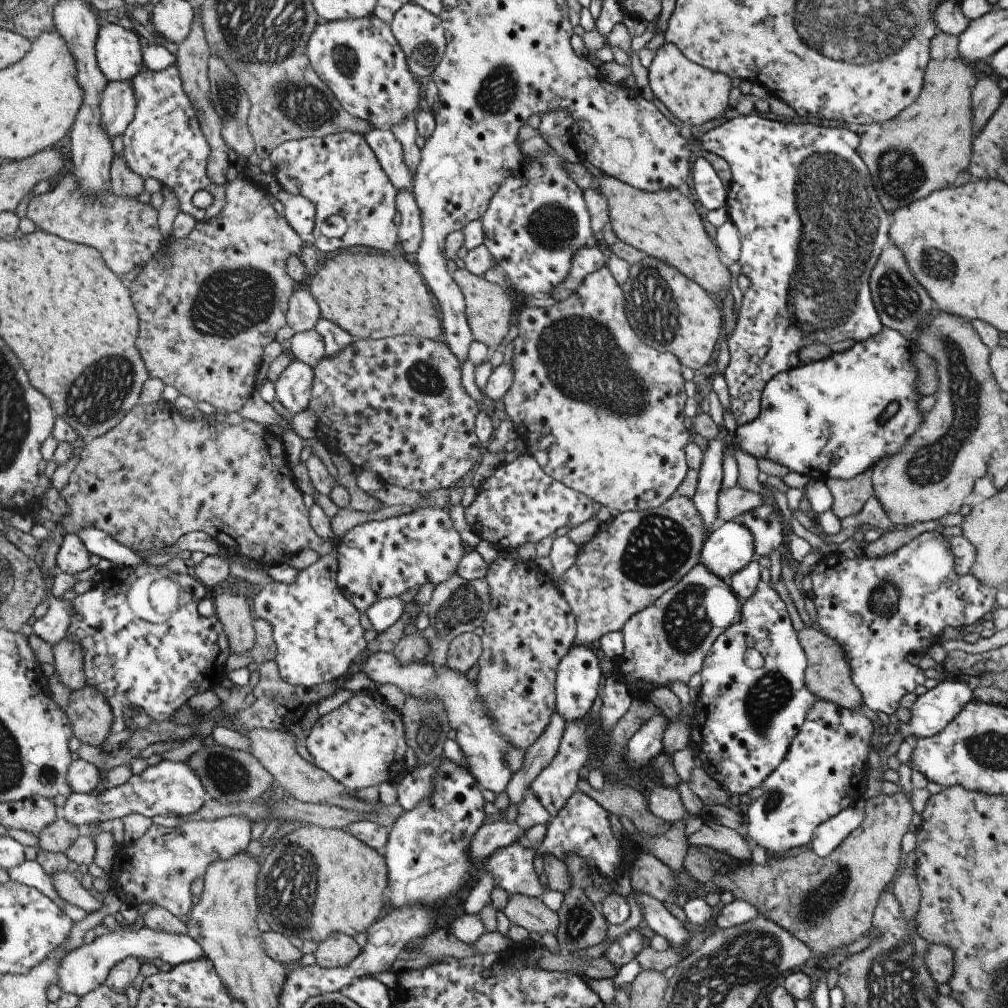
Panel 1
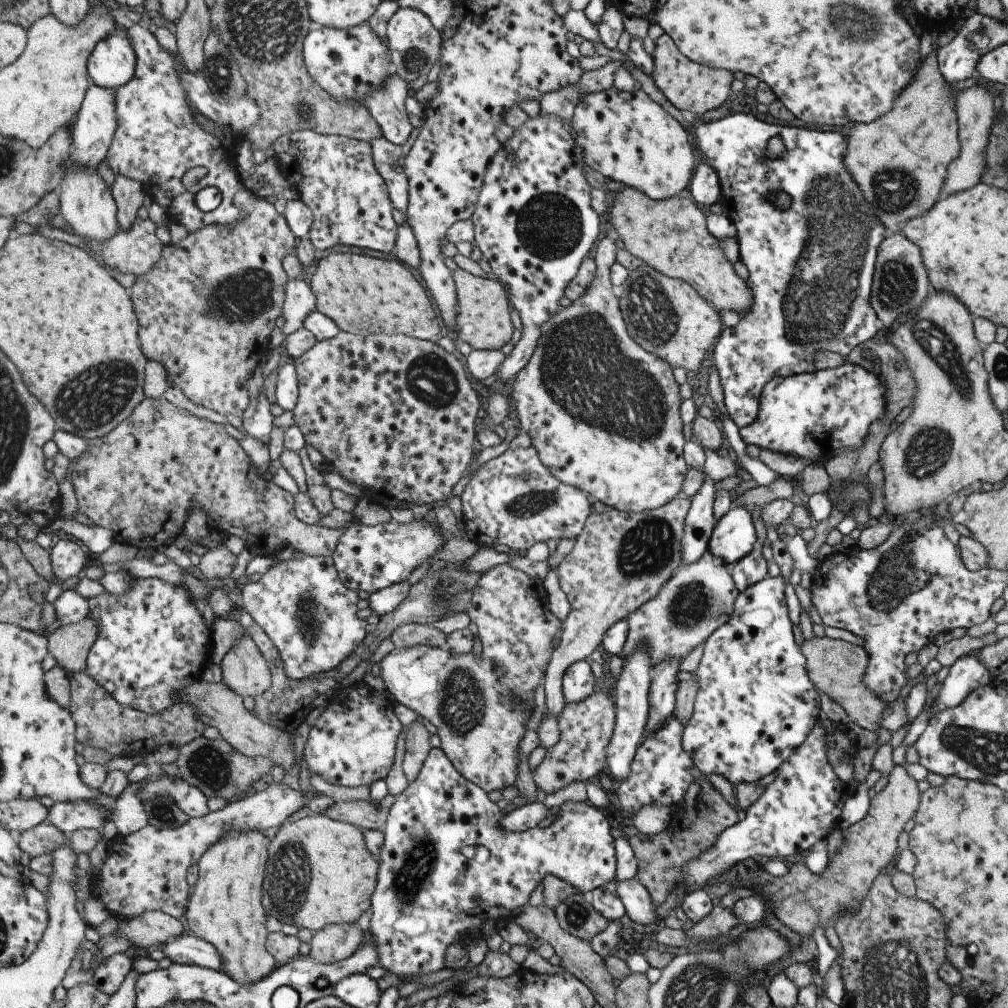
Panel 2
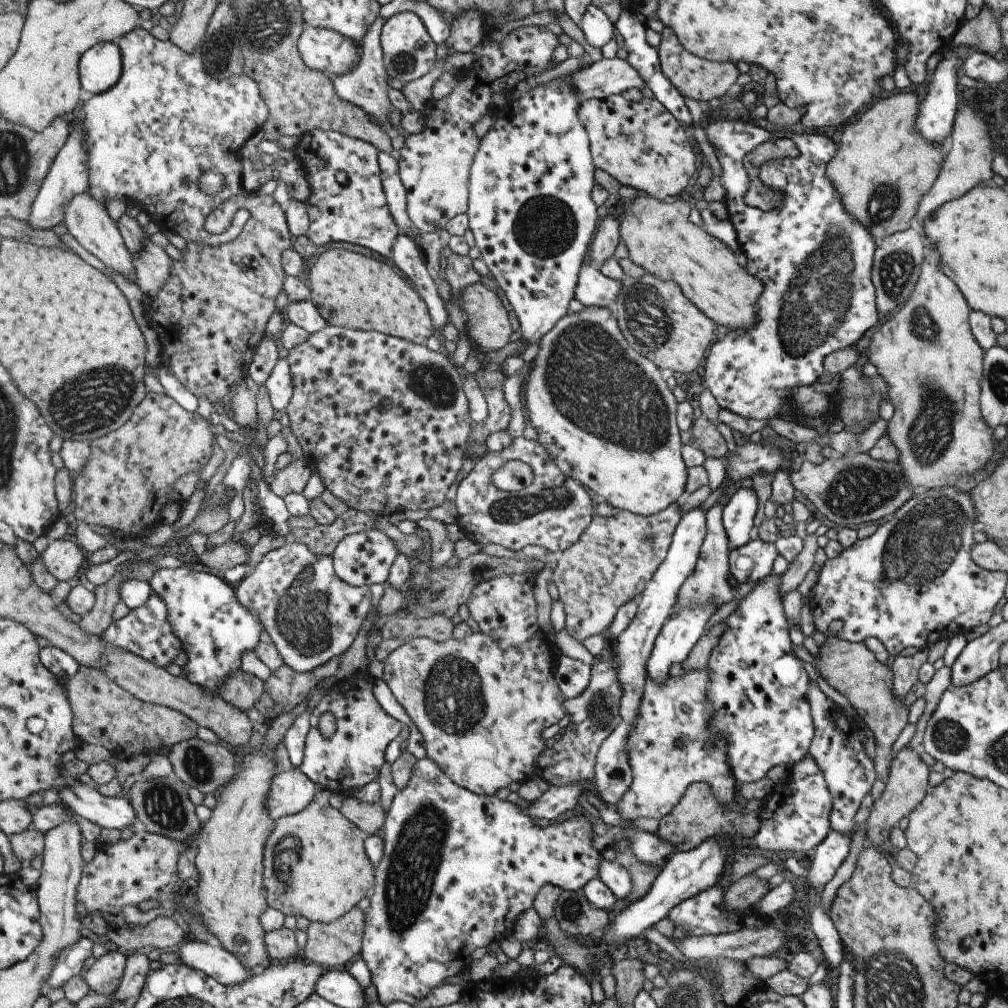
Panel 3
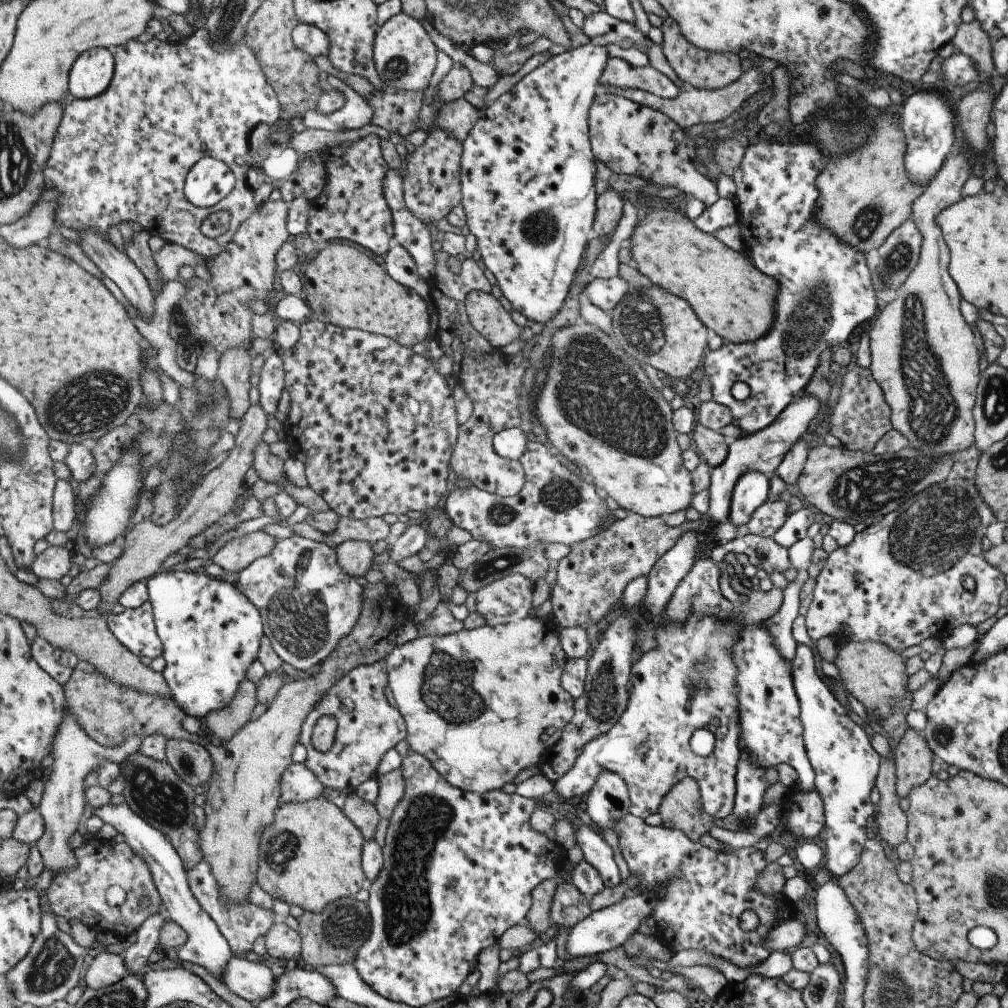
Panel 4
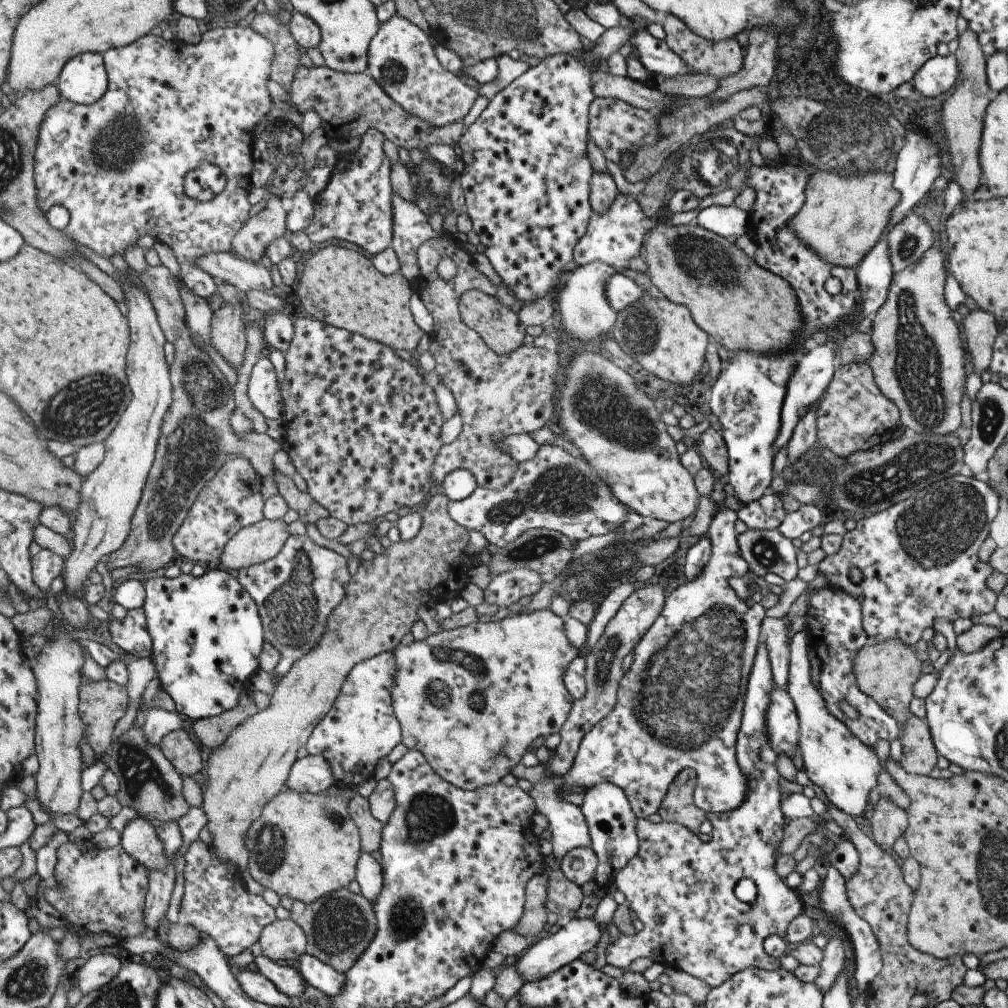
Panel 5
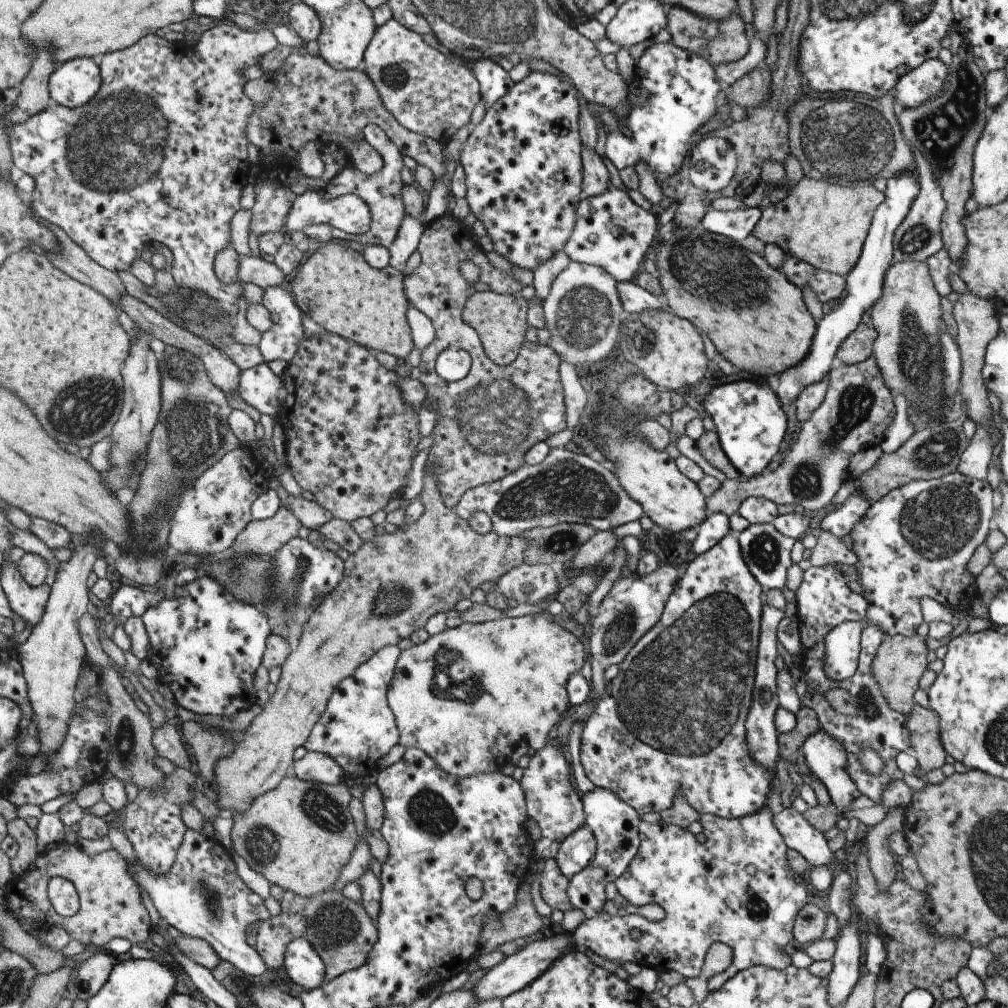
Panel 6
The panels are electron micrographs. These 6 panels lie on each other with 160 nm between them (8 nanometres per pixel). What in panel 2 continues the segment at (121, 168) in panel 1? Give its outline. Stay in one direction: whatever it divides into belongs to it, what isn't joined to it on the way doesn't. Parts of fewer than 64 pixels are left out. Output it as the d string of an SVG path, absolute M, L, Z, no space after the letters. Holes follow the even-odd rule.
M116 175L111 187L118 206L119 225L121 229L131 228L139 208L145 204L147 192L141 181L125 175Z

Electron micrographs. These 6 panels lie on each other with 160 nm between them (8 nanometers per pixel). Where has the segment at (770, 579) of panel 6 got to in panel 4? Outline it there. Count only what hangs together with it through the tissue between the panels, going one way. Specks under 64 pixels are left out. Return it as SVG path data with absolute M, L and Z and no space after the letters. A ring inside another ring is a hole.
M749 533L721 544L715 543L709 554L707 548L701 554L714 563L728 560L732 554L739 553L745 554L748 563L763 570L766 576L772 572L783 574L790 568L786 548L779 546L771 537L760 537Z

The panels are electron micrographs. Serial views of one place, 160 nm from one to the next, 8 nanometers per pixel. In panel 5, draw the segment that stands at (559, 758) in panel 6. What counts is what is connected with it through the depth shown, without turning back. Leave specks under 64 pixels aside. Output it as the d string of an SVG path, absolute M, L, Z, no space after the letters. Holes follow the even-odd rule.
M548 776L531 787L528 795L534 800L536 812L543 814L551 832L552 854L561 859L569 849L590 848L590 836L584 816L578 806L567 803L557 795L559 787L553 786Z

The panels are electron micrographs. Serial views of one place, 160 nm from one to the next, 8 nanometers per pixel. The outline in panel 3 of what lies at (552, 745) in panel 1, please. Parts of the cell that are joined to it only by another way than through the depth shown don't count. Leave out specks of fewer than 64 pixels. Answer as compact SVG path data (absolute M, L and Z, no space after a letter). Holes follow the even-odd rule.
M672 505L652 515L636 515L627 511L618 511L609 517L594 514L579 538L557 554L549 580L557 588L558 599L563 603L565 611L565 632L573 640L581 643L593 634L601 634L611 624L617 609L644 591L645 585L665 558L676 518L677 513Z

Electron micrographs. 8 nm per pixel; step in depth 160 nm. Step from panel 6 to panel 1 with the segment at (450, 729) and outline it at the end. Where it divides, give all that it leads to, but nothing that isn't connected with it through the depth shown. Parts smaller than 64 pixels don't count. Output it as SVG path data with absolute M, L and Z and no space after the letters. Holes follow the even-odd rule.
M385 651L369 653L364 657L361 654L358 661L361 671L377 684L394 684L403 690L403 694L407 697L415 695L422 699L441 699L446 706L452 730L456 732L455 742L468 764L465 768L480 784L479 788L486 788L494 794L506 790L508 783L511 782L511 771L505 762L504 750L511 746L492 727L492 719L482 707L482 700L477 698L475 682L467 681L465 675L457 675L449 666L436 669L423 661L401 665L394 653Z

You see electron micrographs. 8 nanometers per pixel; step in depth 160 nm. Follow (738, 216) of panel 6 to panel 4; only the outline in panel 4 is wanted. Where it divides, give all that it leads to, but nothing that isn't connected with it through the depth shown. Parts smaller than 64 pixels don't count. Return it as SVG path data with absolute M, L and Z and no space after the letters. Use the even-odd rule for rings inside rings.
M718 198L692 220L699 230L709 234L718 228L735 225L737 222L738 212L732 198Z

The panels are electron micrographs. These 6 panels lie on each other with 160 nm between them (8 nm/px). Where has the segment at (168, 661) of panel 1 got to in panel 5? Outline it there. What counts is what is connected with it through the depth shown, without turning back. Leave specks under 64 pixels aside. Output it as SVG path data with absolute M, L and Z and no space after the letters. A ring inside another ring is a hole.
M144 608L131 609L122 619L114 619L109 624L109 631L114 643L125 653L137 659L152 656L154 646Z

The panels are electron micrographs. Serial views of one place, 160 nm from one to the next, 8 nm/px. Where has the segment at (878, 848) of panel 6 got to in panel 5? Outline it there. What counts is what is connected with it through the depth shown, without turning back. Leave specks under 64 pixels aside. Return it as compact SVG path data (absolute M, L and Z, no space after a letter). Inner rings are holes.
M884 796L870 807L867 815L871 838L881 850L892 848L892 844L903 836L908 823L906 811Z

